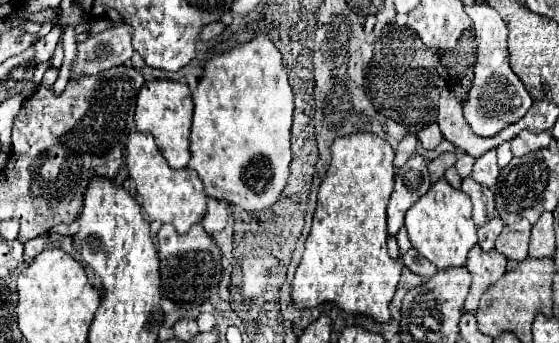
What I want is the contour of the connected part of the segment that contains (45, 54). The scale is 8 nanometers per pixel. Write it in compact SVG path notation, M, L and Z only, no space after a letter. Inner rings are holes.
M52 27L52 31L46 37L36 41L36 59L38 59L38 63L44 63L44 61L48 61L52 57L60 37L62 37L62 29L60 27Z

